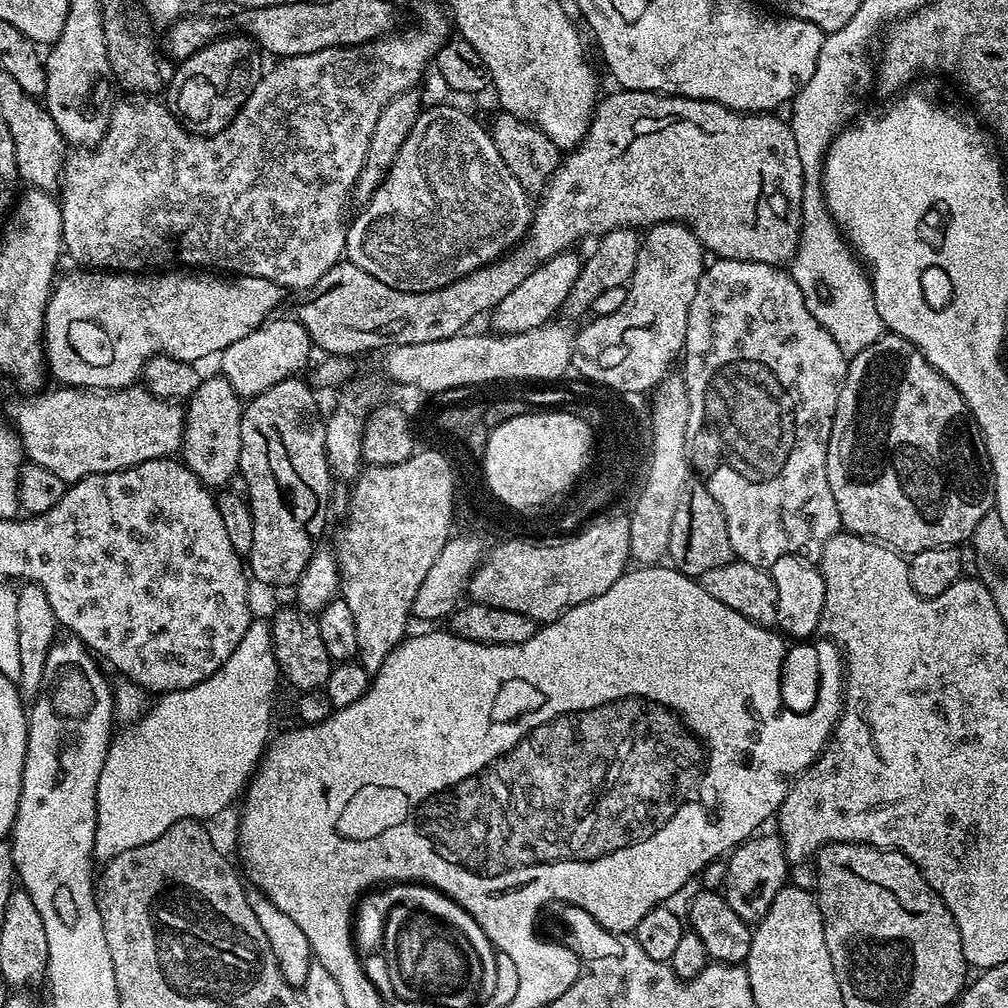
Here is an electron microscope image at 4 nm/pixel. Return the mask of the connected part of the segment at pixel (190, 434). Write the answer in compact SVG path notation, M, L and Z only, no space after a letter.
M205 375L198 390L186 401L182 463L209 489L220 490L237 479L242 450L242 414L244 404L225 376Z

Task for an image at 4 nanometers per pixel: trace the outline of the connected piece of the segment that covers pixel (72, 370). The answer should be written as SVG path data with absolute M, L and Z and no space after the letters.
M77 270L55 281L52 294L48 297L48 309L44 315L44 358L47 371L61 385L87 390L90 388L131 388L141 379L144 364L152 356L171 356L174 360L201 362L207 356L215 357L224 352L230 344L244 338L250 331L261 326L276 311L276 306L284 296L283 289L269 279L253 276L231 276L213 274L208 270L164 270L159 274L137 274L134 272L113 272L111 270Z

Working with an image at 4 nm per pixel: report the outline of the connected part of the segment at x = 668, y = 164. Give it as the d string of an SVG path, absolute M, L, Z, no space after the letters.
M615 91L610 93L605 100L603 97L597 103L588 133L584 135L584 141L561 159L559 170L548 180L548 185L544 187L543 193L539 197L540 204L538 200L535 205L532 224L528 227L528 235L523 243L504 253L500 259L493 260L492 263L466 274L460 280L455 280L454 283L448 284L444 288L429 292L398 290L394 286L386 286L386 282L378 282L378 278L374 278L374 274L366 274L366 270L362 270L362 266L354 266L351 262L335 264L330 270L326 270L326 274L322 274L322 278L318 278L318 282L314 282L312 288L303 293L304 301L297 306L296 312L294 312L296 321L309 332L313 345L319 351L321 348L321 353L352 358L355 357L355 352L364 352L367 348L384 350L397 344L438 342L442 338L461 335L467 329L464 327L475 316L480 316L483 312L491 313L498 306L498 302L502 302L502 298L506 298L506 294L510 294L510 290L514 290L514 286L518 286L518 282L522 282L522 278L526 278L532 273L532 269L537 268L541 262L554 258L560 252L569 251L573 247L572 243L579 236L599 238L605 232L613 232L615 228L632 228L637 226L636 224L651 226L671 220L681 221L692 229L693 234L698 237L700 243L713 257L721 260L745 260L746 262L762 262L777 266L784 266L795 260L796 251L800 248L800 234L804 227L804 171L802 170L802 158L798 158L798 142L794 142L792 125L787 119L779 120L779 115L767 112L735 112L734 109L722 106L718 102L695 100L685 96L666 96L658 92Z

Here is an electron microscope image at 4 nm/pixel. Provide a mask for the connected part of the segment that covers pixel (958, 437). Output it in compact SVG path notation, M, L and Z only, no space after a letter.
M882 334L873 344L866 346L866 350L849 359L848 373L838 394L838 406L834 410L834 422L830 430L826 454L826 482L830 482L830 494L834 494L843 531L887 544L889 548L895 548L908 558L922 550L960 546L963 545L963 540L964 543L971 541L972 532L978 522L982 522L985 514L993 511L996 503L996 483L992 477L992 463L988 457L986 442L966 398L962 398L960 391L938 369L930 366L930 362L910 341L891 334Z

